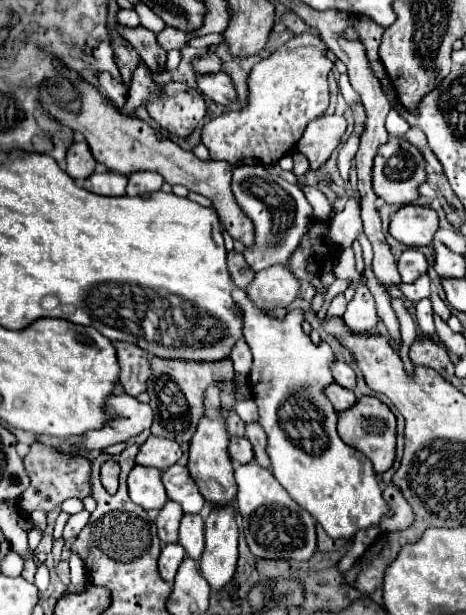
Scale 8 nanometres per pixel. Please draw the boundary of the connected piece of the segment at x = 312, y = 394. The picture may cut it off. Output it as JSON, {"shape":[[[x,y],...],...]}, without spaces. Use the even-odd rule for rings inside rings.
{"shape":[[[238,286],[232,288],[232,298],[244,310],[244,338],[252,350],[254,366],[248,376],[252,396],[256,396],[260,424],[268,436],[268,458],[272,466],[274,478],[282,484],[282,488],[290,494],[290,498],[300,504],[304,510],[312,514],[312,518],[332,536],[332,538],[352,538],[358,530],[378,524],[380,518],[388,512],[388,504],[382,498],[382,490],[378,488],[376,474],[372,462],[364,458],[358,450],[346,446],[336,432],[336,412],[332,404],[322,394],[326,382],[334,382],[328,364],[334,360],[334,354],[328,344],[314,346],[310,336],[302,332],[302,310],[290,310],[284,320],[276,320],[264,312],[260,312],[246,296],[246,292]]]}

